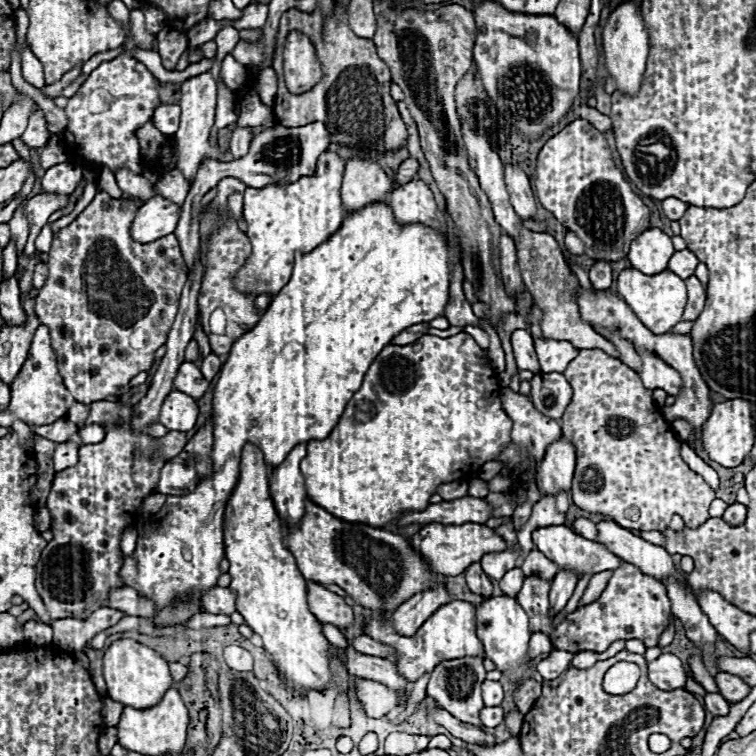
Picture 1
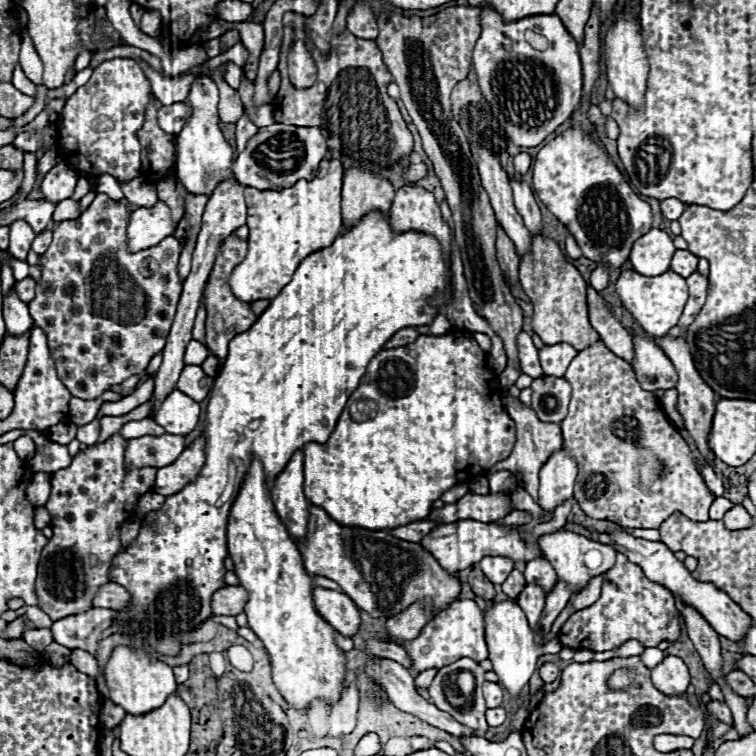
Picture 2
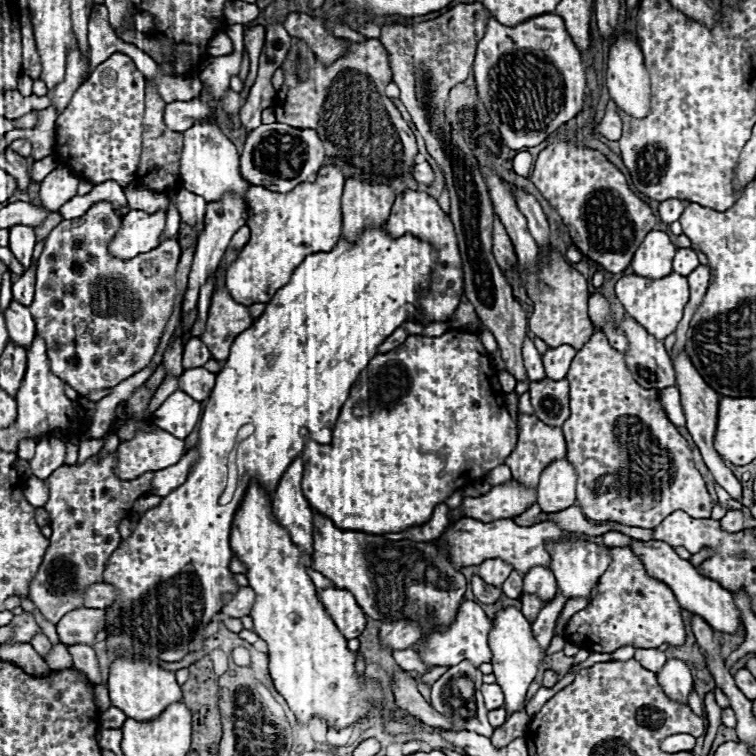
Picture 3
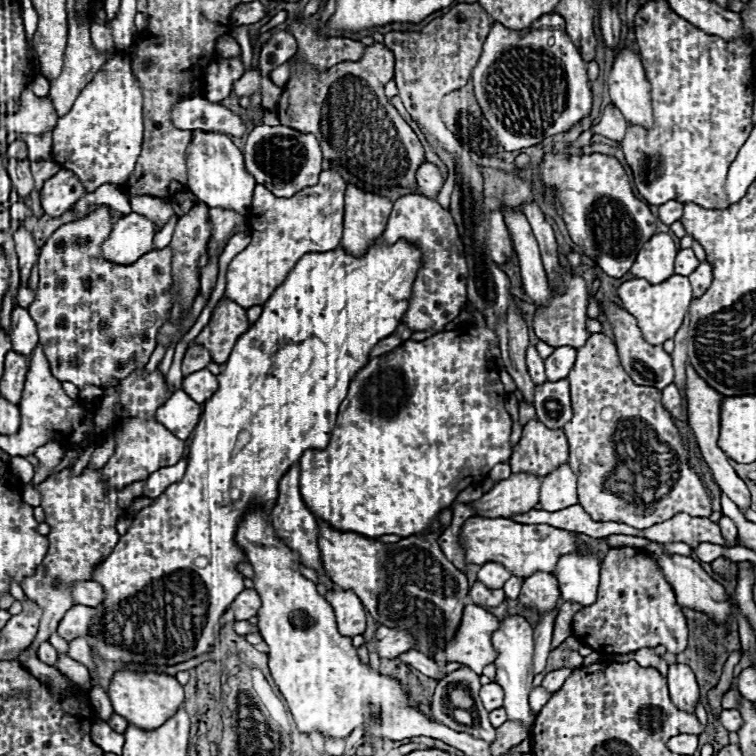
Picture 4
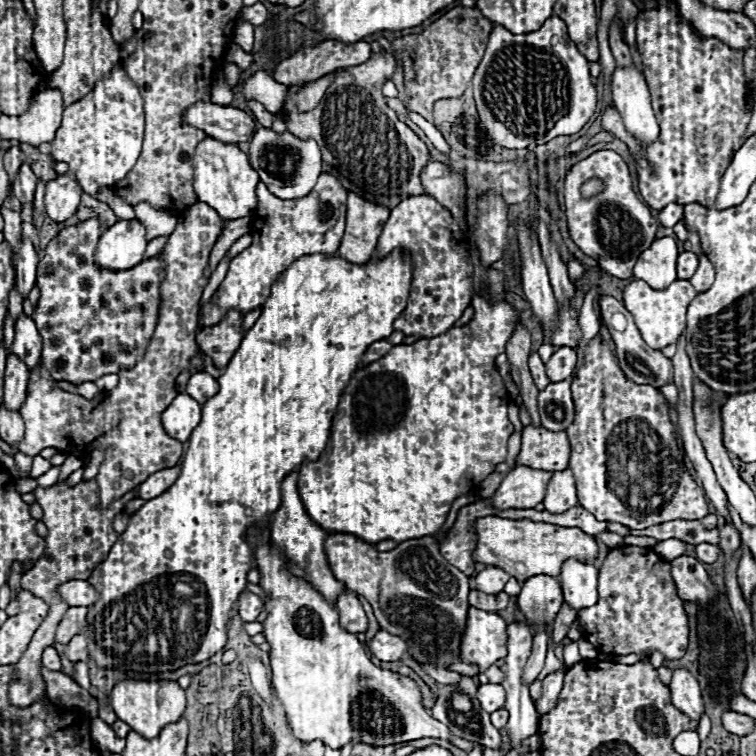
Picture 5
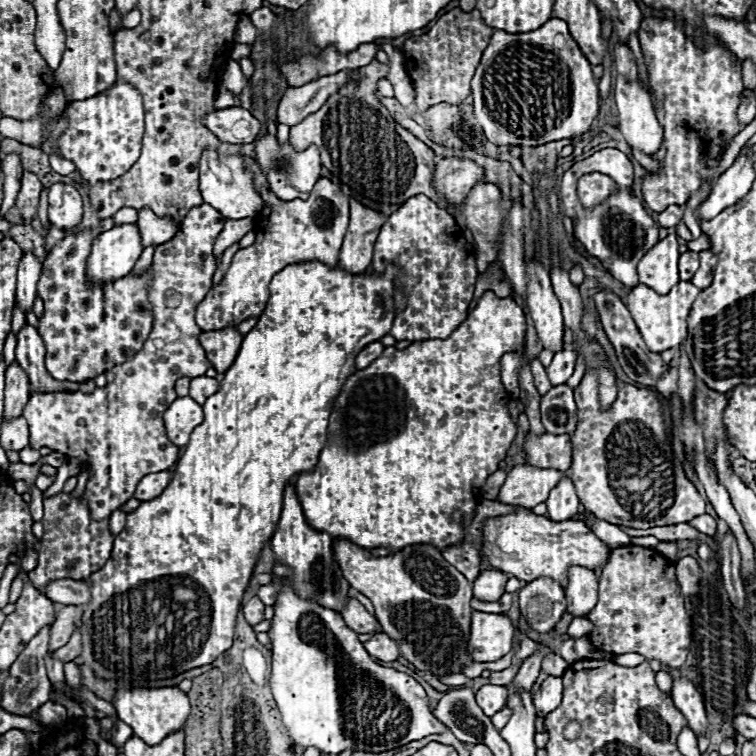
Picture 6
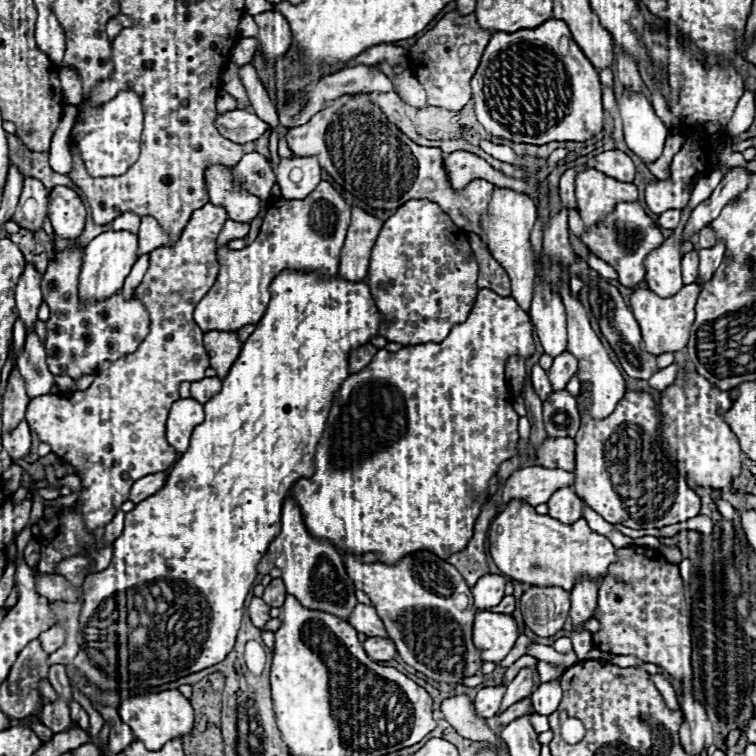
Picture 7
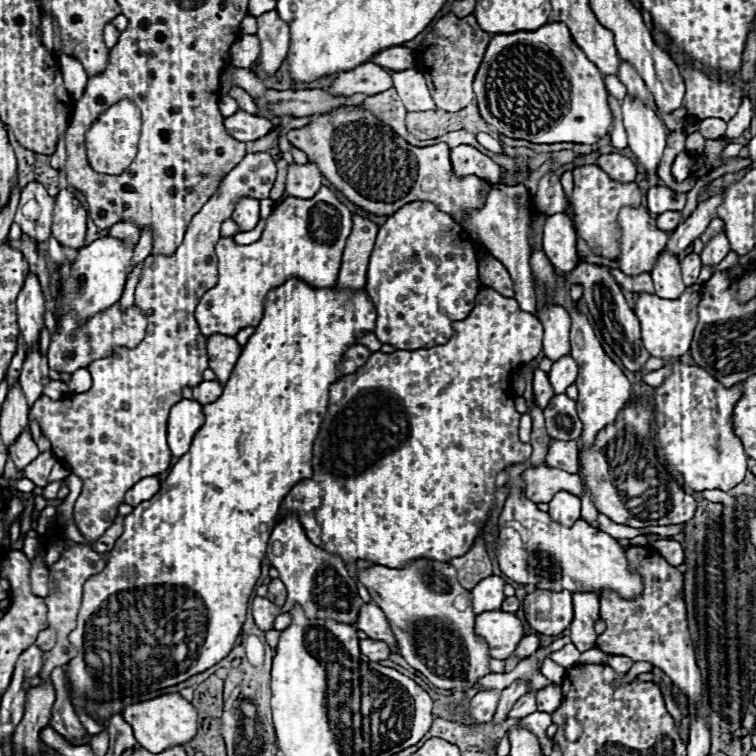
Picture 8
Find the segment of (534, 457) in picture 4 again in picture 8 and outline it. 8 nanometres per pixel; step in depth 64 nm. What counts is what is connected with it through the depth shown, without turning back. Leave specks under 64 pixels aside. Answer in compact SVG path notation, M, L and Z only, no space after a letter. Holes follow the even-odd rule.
M552 440L546 456L546 466L560 468L570 474L580 472L580 448L576 440Z

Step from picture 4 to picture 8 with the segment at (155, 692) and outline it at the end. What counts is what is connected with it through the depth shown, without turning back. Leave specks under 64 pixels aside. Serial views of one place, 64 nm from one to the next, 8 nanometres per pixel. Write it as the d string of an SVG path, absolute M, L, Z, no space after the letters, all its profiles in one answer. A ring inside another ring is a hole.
M164 694L164 696L158 696L154 700L132 704L124 710L122 716L134 728L134 736L136 736L138 744L154 754L164 752L172 746L184 746L198 732L196 708L190 702L186 702L180 694Z

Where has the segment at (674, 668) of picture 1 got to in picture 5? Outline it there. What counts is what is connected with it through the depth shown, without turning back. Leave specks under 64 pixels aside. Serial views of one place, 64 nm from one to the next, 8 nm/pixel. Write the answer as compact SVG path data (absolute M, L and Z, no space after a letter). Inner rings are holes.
M674 670L670 682L670 694L672 694L672 704L680 712L690 716L694 722L700 722L700 716L704 714L704 702L698 680L688 670Z

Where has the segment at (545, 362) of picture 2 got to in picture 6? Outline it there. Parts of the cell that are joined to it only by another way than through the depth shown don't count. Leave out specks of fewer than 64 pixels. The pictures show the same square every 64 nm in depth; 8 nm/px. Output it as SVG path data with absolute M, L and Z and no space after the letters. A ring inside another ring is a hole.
M572 350L556 352L552 364L546 368L552 386L566 384L566 380L568 380L568 378L572 376L572 372L574 372L574 366L576 366L576 352L572 352Z

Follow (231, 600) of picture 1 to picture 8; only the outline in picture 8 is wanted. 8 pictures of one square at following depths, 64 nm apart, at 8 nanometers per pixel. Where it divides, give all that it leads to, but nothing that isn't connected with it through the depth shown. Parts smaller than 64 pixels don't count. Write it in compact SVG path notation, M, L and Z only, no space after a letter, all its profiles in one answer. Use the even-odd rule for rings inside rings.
M254 598L252 602L252 616L260 630L272 630L274 620L280 616L280 606L272 604L268 598Z

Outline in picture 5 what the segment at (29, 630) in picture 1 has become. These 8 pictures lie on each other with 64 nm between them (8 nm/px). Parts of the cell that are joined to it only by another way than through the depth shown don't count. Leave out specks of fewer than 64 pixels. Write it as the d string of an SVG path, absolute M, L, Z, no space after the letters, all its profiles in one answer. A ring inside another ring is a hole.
M48 646L48 648L44 650L44 654L42 654L42 664L44 664L48 670L52 670L52 672L60 672L60 670L62 670L60 656L58 656L58 652L56 652L52 646Z

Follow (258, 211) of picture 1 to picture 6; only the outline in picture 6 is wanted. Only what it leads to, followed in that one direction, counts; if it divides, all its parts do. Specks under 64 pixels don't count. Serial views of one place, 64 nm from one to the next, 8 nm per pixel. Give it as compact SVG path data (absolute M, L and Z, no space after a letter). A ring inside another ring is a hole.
M320 178L308 200L284 202L270 192L262 198L266 202L262 210L266 226L256 226L256 242L232 256L224 278L210 288L206 298L198 304L196 322L202 330L222 330L238 326L248 318L258 318L270 298L268 284L284 266L312 260L330 268L338 264L338 252L348 228L348 198L332 180Z

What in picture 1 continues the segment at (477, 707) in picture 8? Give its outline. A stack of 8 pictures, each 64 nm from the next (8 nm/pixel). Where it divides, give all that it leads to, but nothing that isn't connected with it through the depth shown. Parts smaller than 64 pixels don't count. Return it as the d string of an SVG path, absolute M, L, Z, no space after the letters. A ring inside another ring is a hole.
M486 680L486 682L482 684L482 696L484 696L484 704L486 704L486 706L500 706L502 696L504 696L500 682Z

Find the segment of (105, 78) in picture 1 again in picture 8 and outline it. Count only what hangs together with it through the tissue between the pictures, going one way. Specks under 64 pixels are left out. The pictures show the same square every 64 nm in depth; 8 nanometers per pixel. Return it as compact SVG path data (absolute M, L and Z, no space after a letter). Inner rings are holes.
M120 100L108 108L86 132L86 154L90 166L100 174L122 174L134 160L140 136L140 112L130 100Z

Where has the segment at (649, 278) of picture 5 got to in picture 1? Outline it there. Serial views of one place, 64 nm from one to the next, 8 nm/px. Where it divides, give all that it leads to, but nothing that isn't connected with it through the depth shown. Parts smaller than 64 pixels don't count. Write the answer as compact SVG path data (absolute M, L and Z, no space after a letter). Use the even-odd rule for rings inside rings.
M650 228L632 242L628 260L632 262L634 270L640 270L646 276L654 276L666 270L666 264L674 252L672 238L660 228Z

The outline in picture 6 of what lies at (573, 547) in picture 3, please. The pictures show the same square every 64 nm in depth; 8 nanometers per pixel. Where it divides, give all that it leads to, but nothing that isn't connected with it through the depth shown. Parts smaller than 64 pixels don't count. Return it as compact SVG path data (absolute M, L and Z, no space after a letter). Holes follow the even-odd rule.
M570 568L566 586L568 612L574 618L584 618L598 602L598 576L588 568Z

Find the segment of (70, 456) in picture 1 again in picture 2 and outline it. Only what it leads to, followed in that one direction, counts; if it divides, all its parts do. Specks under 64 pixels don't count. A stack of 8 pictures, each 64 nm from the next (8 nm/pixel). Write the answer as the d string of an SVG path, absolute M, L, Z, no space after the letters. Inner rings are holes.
M46 442L43 446L43 452L36 452L34 457L28 460L28 466L33 473L53 473L58 468L66 468L70 464L68 448L64 444L56 442Z

